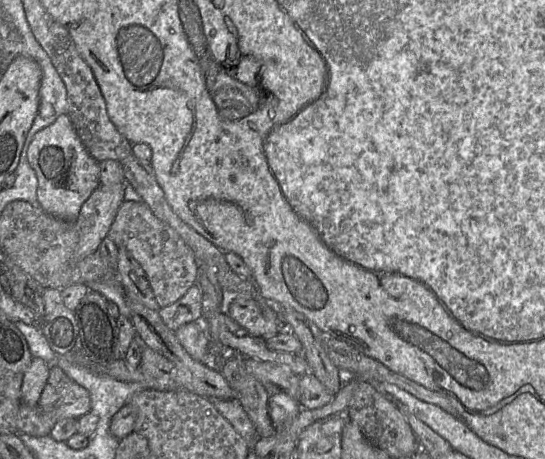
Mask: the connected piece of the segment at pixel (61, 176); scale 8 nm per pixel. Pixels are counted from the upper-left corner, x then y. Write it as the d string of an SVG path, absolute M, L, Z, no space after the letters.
M67 114L60 115L54 123L36 133L27 158L37 176L37 198L41 208L55 217L76 221L84 202L100 186L100 169Z

